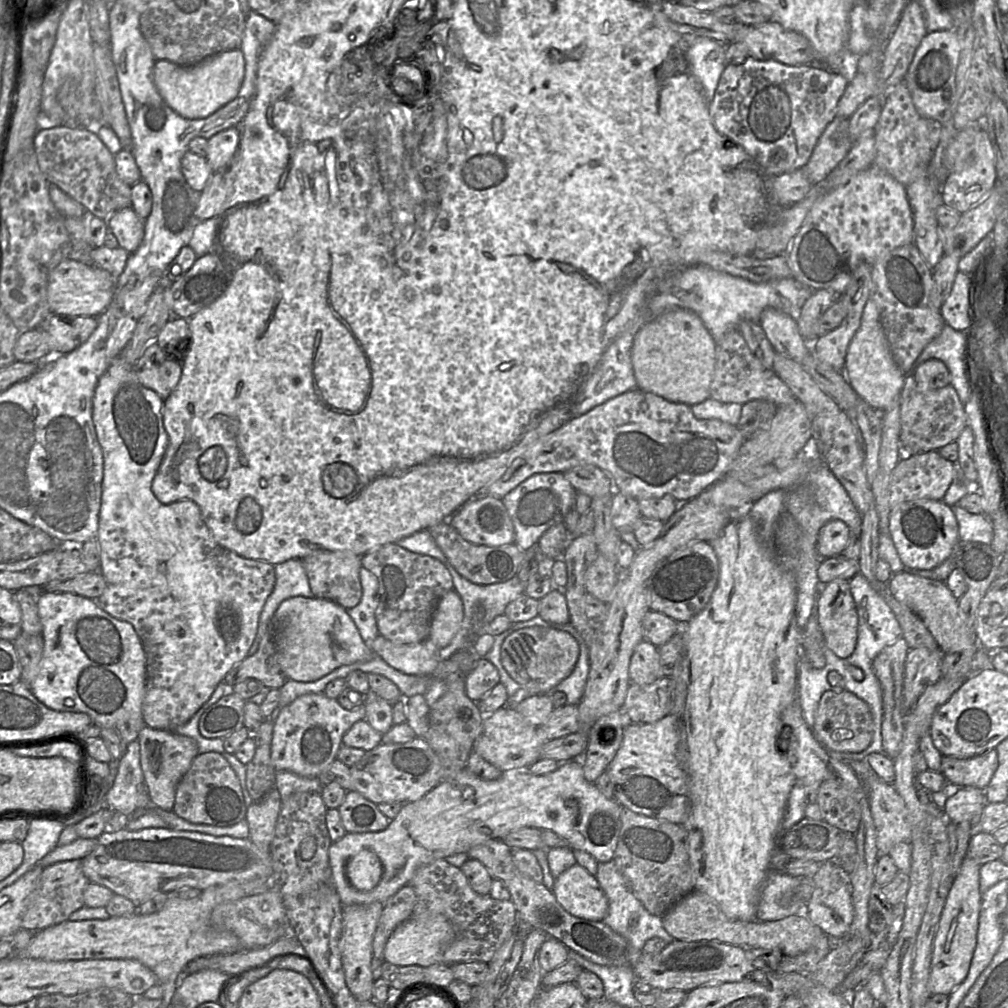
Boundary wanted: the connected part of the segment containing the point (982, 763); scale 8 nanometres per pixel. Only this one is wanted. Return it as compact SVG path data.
M991 749L983 754L969 758L943 756L940 773L942 773L946 781L950 783L953 787L972 786L985 790L993 774L995 773L997 767L998 767L997 751L996 749Z

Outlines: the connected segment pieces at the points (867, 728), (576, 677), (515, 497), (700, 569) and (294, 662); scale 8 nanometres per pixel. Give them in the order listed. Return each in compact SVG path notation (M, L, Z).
M826 691L819 701L814 732L817 741L836 752L857 753L865 750L873 737L873 720L868 704L849 691Z
M536 616L531 620L512 623L512 627L509 629L509 634L519 629L533 626L548 627L566 631L578 641L580 653L573 672L558 685L556 685L549 693L549 695L552 695L556 691L564 692L566 694L565 705L577 705L583 696L589 673L589 647L571 623L551 623L543 620L540 616Z
M563 473L534 474L506 494L502 501L514 526L514 544L522 551L531 551L540 537L551 526L564 522L565 516L575 507L577 491Z
M694 541L662 559L648 580L648 603L651 610L663 613L680 625L689 622L709 602L719 580L719 561L707 541Z
M295 596L284 600L272 617L270 631L275 642L277 661L286 679L313 682L342 665L365 662L375 655L361 638L347 610L324 598Z

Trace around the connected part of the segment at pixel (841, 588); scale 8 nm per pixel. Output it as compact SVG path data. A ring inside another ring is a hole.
M833 580L816 600L825 645L839 658L851 656L858 638L858 614L849 582Z

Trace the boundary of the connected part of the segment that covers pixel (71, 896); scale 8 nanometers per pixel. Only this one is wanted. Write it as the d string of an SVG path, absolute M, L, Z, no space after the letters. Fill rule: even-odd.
M82 859L57 862L43 868L40 877L36 881L35 888L24 900L24 908L21 920L21 929L39 931L44 928L60 924L68 920L70 914L84 906L84 890L90 882L82 870Z

